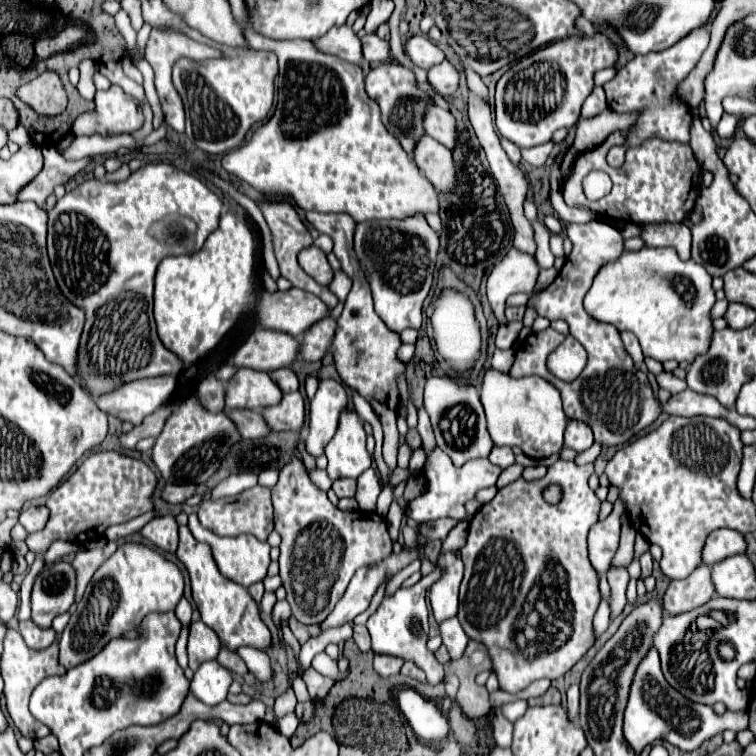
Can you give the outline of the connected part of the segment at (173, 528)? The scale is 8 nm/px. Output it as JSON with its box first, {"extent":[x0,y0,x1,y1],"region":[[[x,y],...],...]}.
{"extent":[142,514,178,552],"region":[[[166,514],[166,516],[158,516],[158,518],[150,520],[142,528],[142,536],[146,536],[150,542],[154,542],[158,548],[162,548],[166,552],[176,552],[176,548],[178,548],[178,522],[176,522],[174,514]]]}

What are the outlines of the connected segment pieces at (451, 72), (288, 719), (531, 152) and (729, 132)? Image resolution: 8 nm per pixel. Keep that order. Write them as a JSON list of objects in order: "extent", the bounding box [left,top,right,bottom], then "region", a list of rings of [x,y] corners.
[{"extent":[428,62,458,96],"region":[[[440,62],[428,70],[428,82],[442,94],[448,96],[458,88],[458,70],[448,62]]]},{"extent":[278,714,298,738],"region":[[[288,714],[288,716],[284,716],[284,718],[280,718],[278,720],[278,724],[280,724],[280,734],[284,734],[286,738],[290,738],[294,732],[296,732],[296,728],[298,728],[298,720],[296,720],[296,714]]]},{"extent":[522,142,554,166],"region":[[[546,142],[542,146],[534,146],[534,148],[522,148],[522,160],[532,164],[532,166],[544,166],[546,160],[550,158],[554,148],[554,142]]]},{"extent":[718,114,738,138],"region":[[[724,114],[722,120],[720,120],[720,124],[718,124],[718,136],[720,136],[720,138],[730,138],[730,136],[734,136],[736,124],[738,124],[738,118],[736,118],[736,116]]]}]

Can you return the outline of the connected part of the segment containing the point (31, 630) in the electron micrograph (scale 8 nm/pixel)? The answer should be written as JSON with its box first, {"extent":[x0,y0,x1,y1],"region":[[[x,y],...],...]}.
{"extent":[18,620,54,650],"region":[[[32,620],[20,622],[18,630],[20,630],[26,646],[32,648],[32,650],[44,650],[44,648],[48,648],[48,646],[54,642],[54,632],[52,632],[52,628],[50,628],[48,632],[44,632],[44,630],[36,628],[36,626],[32,624]]]}

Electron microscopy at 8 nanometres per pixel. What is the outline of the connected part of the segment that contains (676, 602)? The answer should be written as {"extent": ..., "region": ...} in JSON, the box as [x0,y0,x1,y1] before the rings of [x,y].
{"extent":[664,566,714,616],"region":[[[700,566],[688,578],[672,580],[664,592],[664,610],[672,616],[694,610],[696,606],[706,604],[714,596],[710,568]]]}

